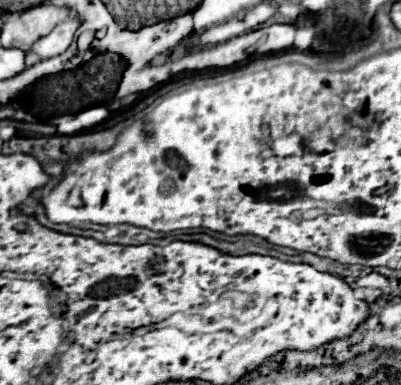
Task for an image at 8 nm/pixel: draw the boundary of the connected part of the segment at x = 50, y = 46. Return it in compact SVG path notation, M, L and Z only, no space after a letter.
M70 17L68 21L56 25L56 29L52 29L52 33L40 37L40 41L36 41L36 45L30 47L28 55L36 55L40 59L50 59L50 57L64 53L68 49L68 45L72 43L72 37L74 37L74 31L78 29L78 25L80 25L78 17Z

